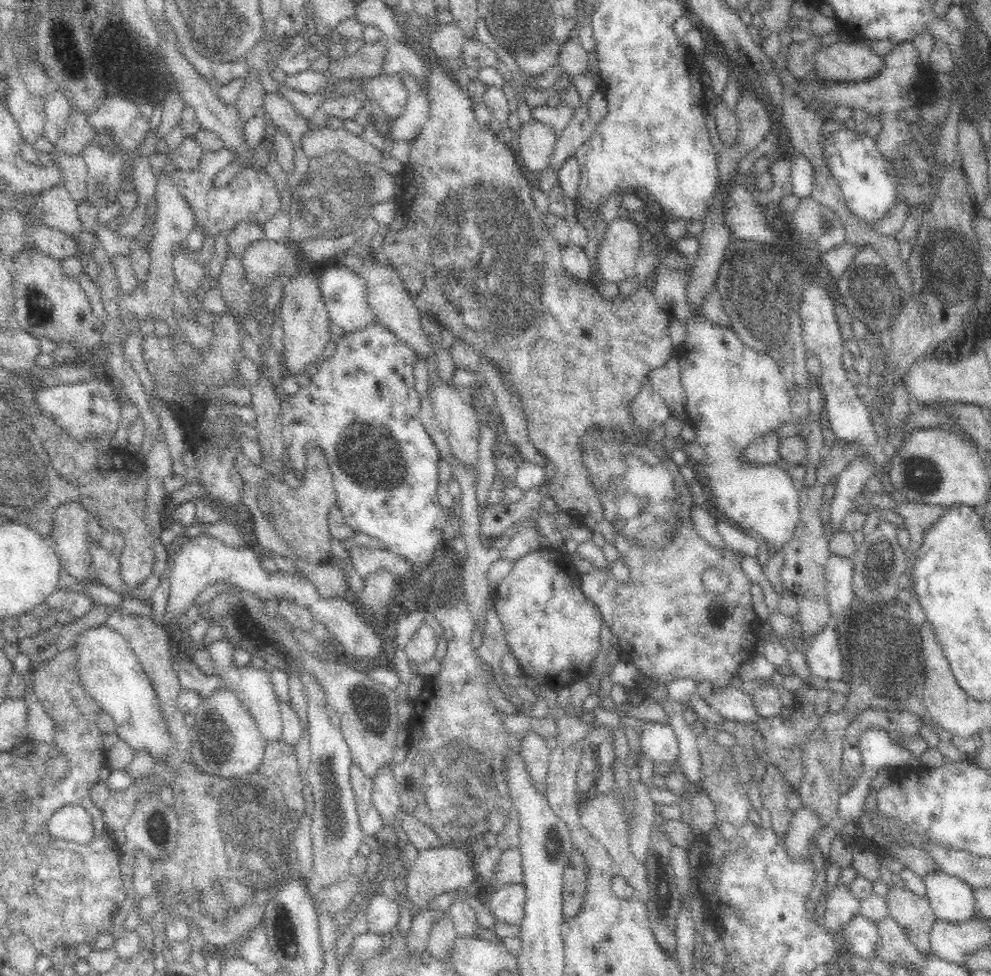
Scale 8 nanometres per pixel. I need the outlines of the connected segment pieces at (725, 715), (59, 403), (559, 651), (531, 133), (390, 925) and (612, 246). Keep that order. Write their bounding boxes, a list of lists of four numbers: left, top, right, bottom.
[[704,688,759,723],[33,378,121,442],[494,547,604,689],[518,122,560,174],[367,894,401,939],[596,216,645,285]]

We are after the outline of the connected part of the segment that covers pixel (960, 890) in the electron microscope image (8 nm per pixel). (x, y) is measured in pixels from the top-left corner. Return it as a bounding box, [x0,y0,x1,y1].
[922,871,975,923]

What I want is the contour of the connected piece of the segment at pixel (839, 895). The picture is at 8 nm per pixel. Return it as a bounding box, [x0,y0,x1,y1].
[826,884,860,933]

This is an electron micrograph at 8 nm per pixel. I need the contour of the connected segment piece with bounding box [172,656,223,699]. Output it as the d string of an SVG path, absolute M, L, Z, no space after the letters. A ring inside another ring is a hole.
M173 657L172 670L178 678L179 686L186 691L194 691L201 699L215 690L222 689L221 681L214 675L203 674L190 658Z

